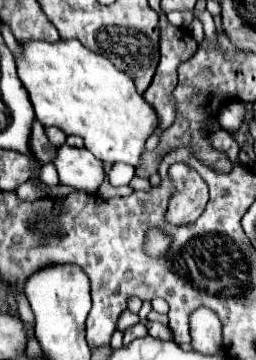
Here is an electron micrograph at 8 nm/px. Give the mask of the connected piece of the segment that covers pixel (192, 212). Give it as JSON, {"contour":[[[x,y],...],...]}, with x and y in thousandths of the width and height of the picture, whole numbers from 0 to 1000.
{"contour":[[[668,464],[660,492],[676,503],[676,542],[660,553],[660,581],[645,592],[645,614],[668,625],[730,625],[754,619],[809,569],[816,531],[777,481],[746,464]]]}

